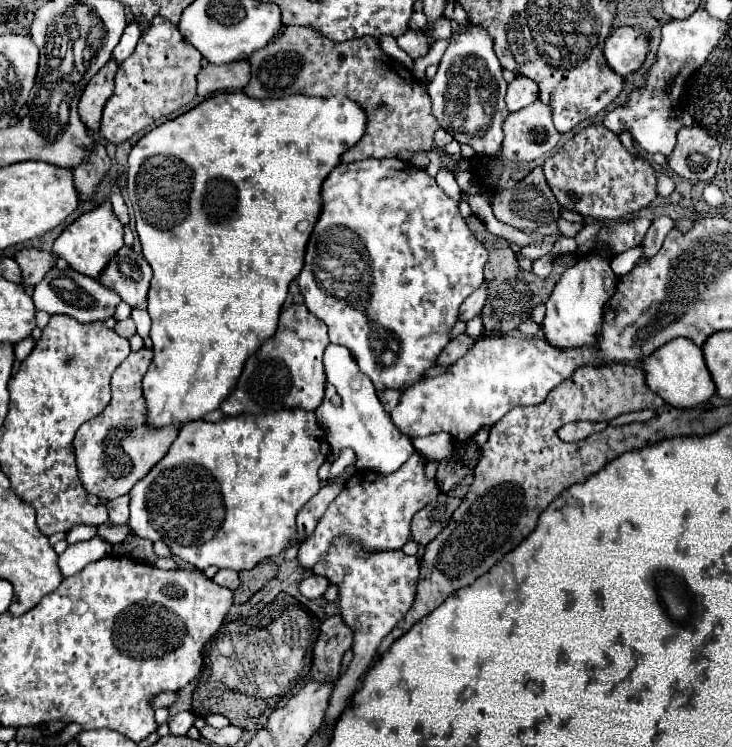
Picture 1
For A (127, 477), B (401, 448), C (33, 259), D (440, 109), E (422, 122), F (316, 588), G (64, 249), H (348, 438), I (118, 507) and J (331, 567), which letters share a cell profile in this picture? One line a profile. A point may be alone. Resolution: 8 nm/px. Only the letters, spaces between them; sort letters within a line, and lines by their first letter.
A
B H
C
D
E
F
G
I
J

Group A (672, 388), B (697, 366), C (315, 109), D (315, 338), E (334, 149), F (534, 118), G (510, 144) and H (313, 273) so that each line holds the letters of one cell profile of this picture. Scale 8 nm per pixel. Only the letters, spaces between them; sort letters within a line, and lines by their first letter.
A B
C E
D
F G
H

